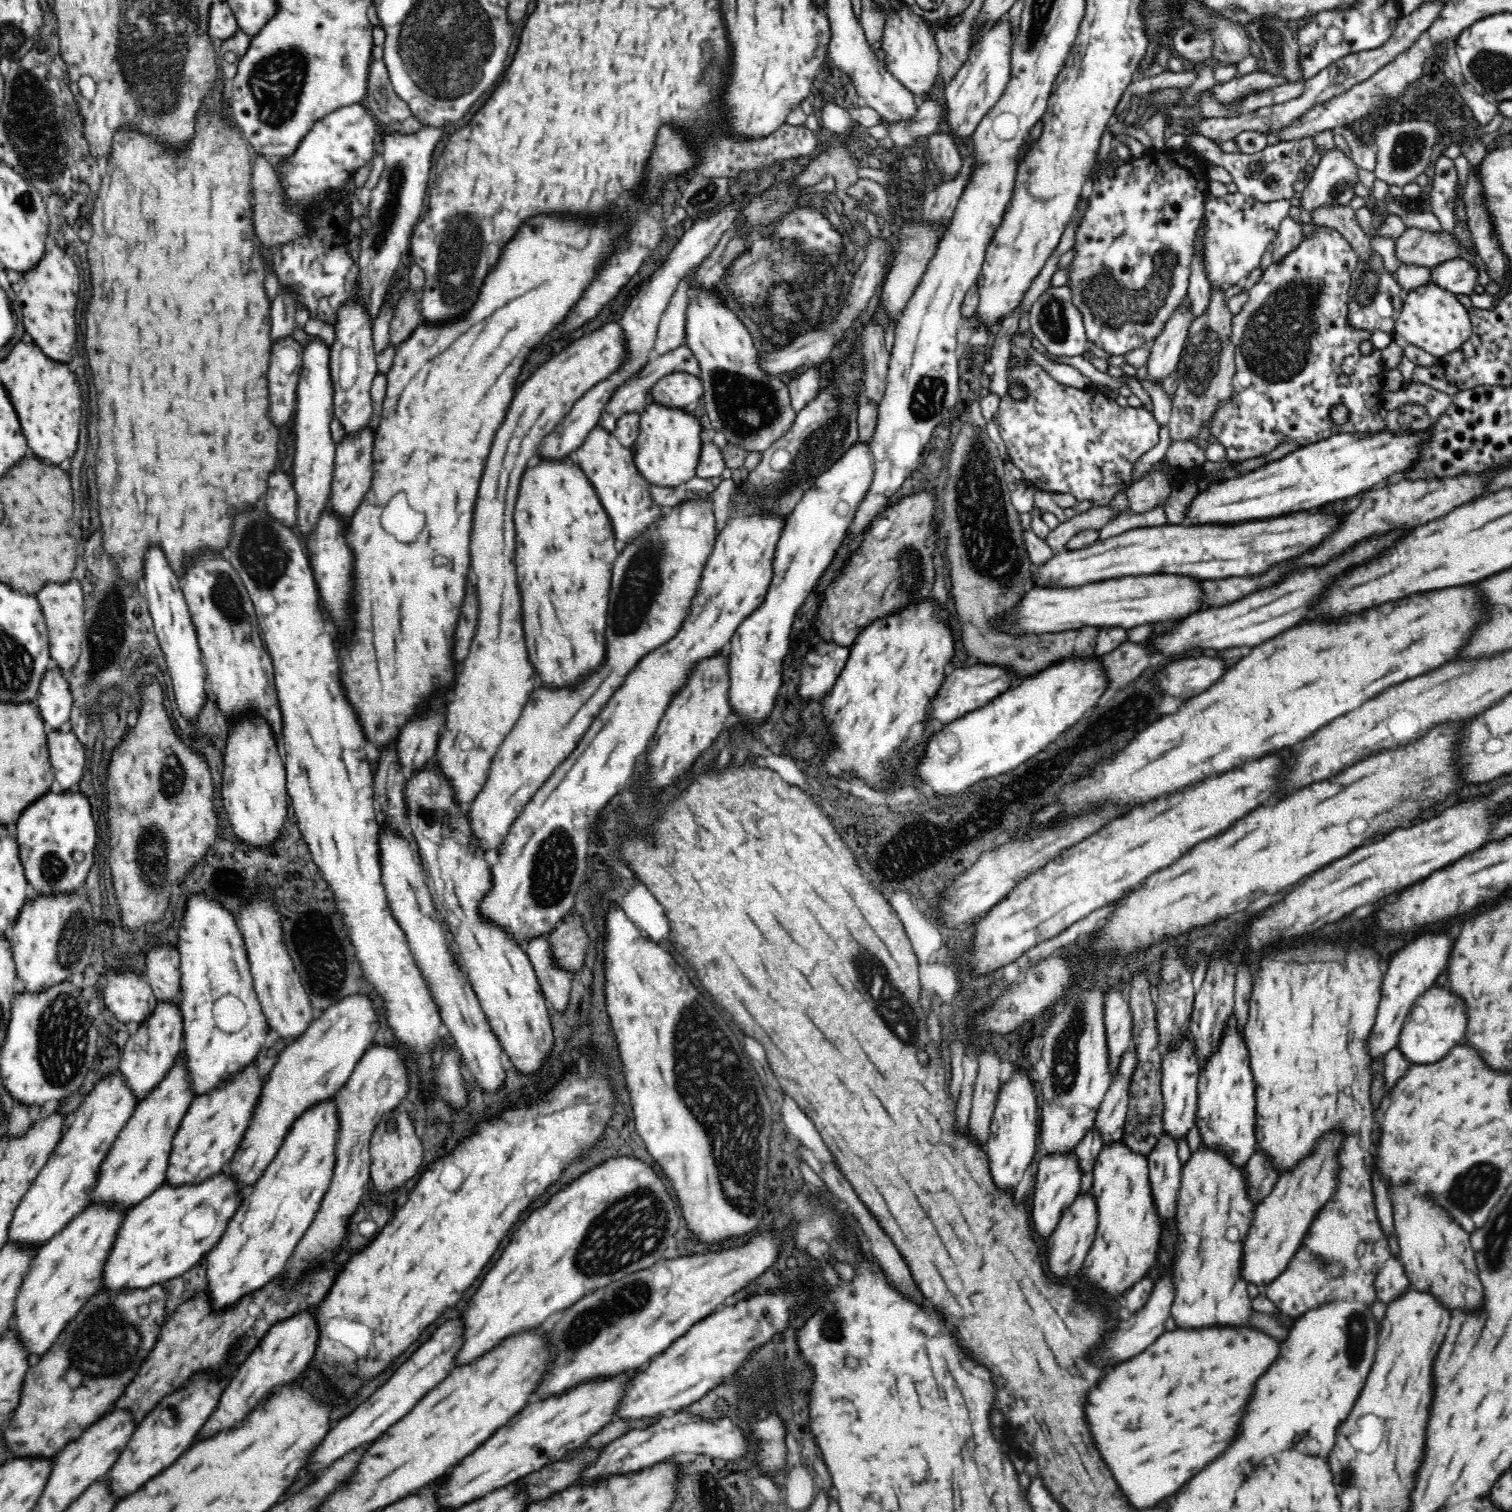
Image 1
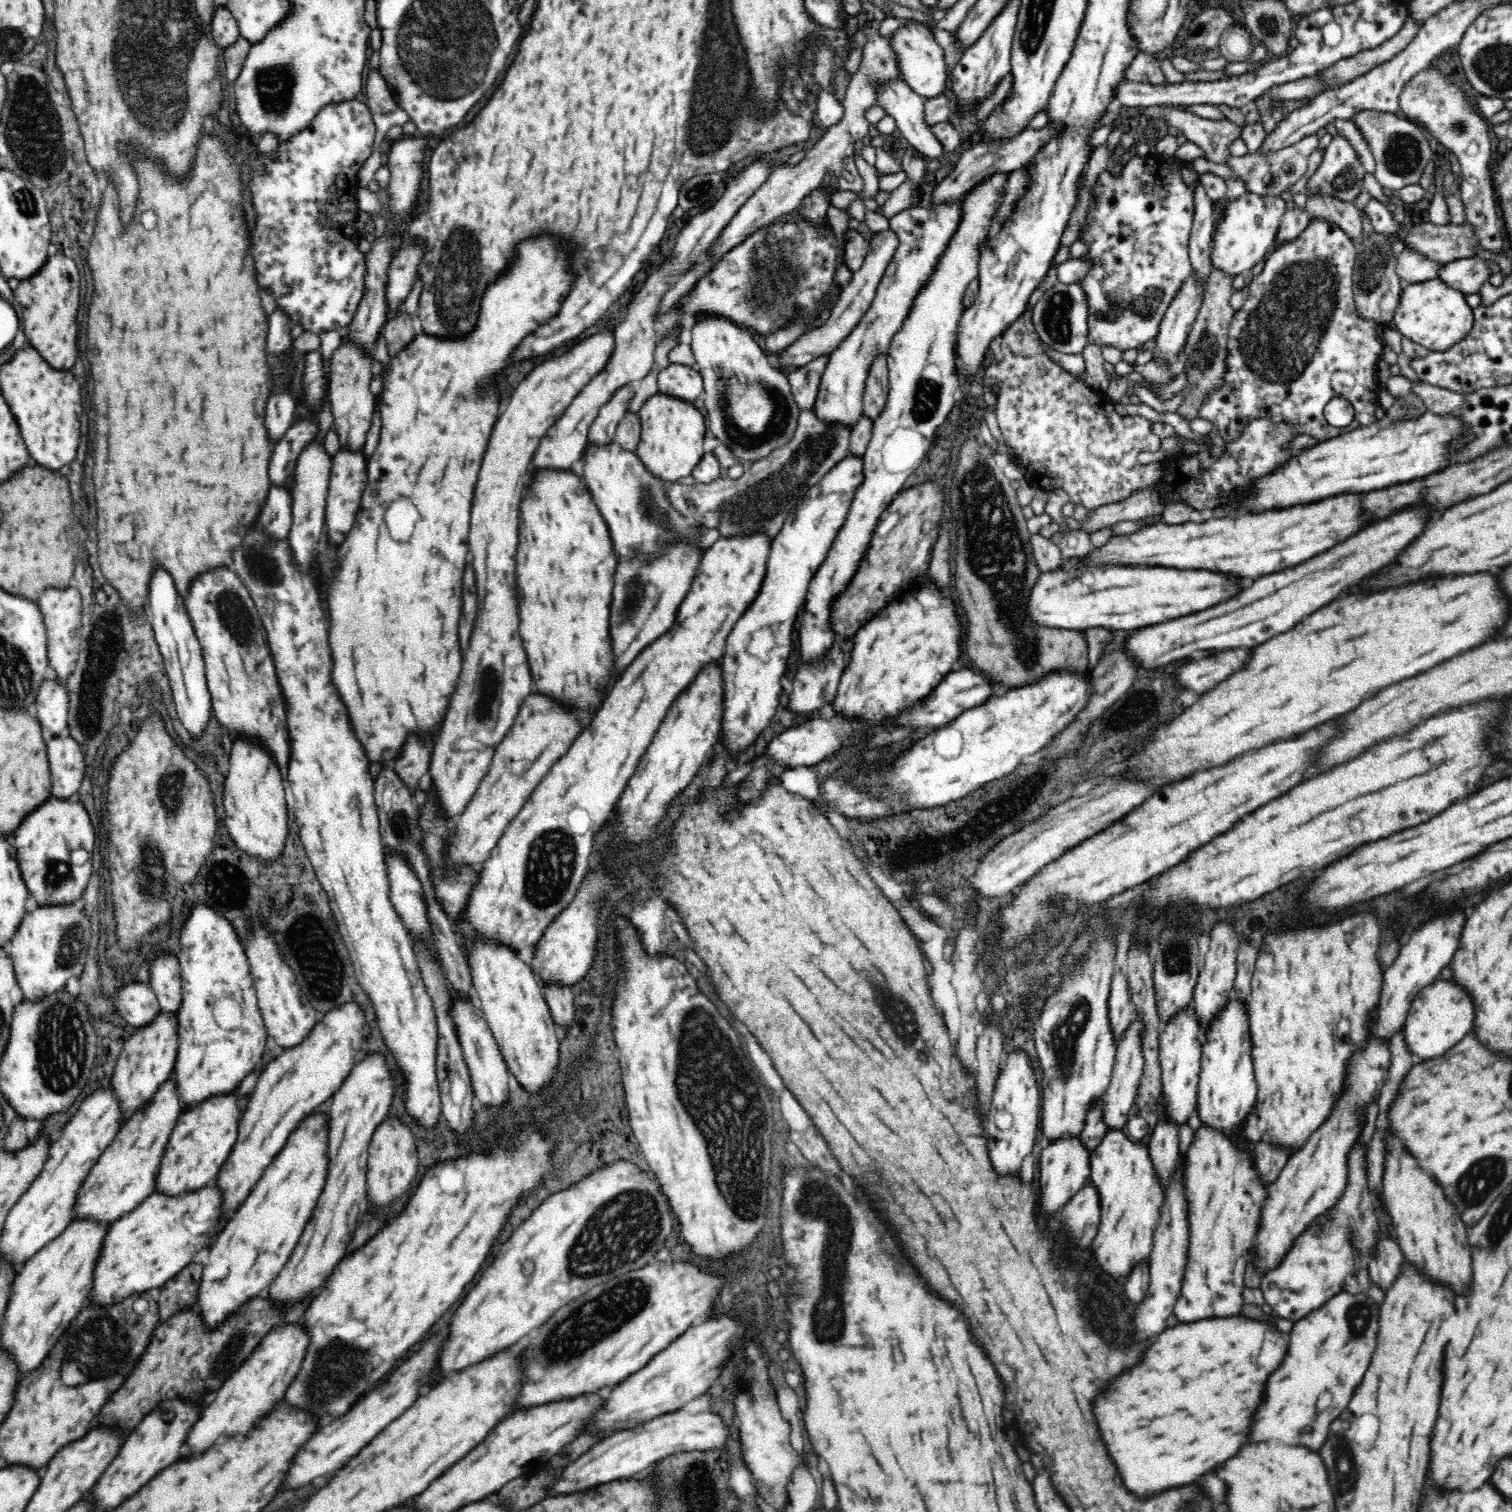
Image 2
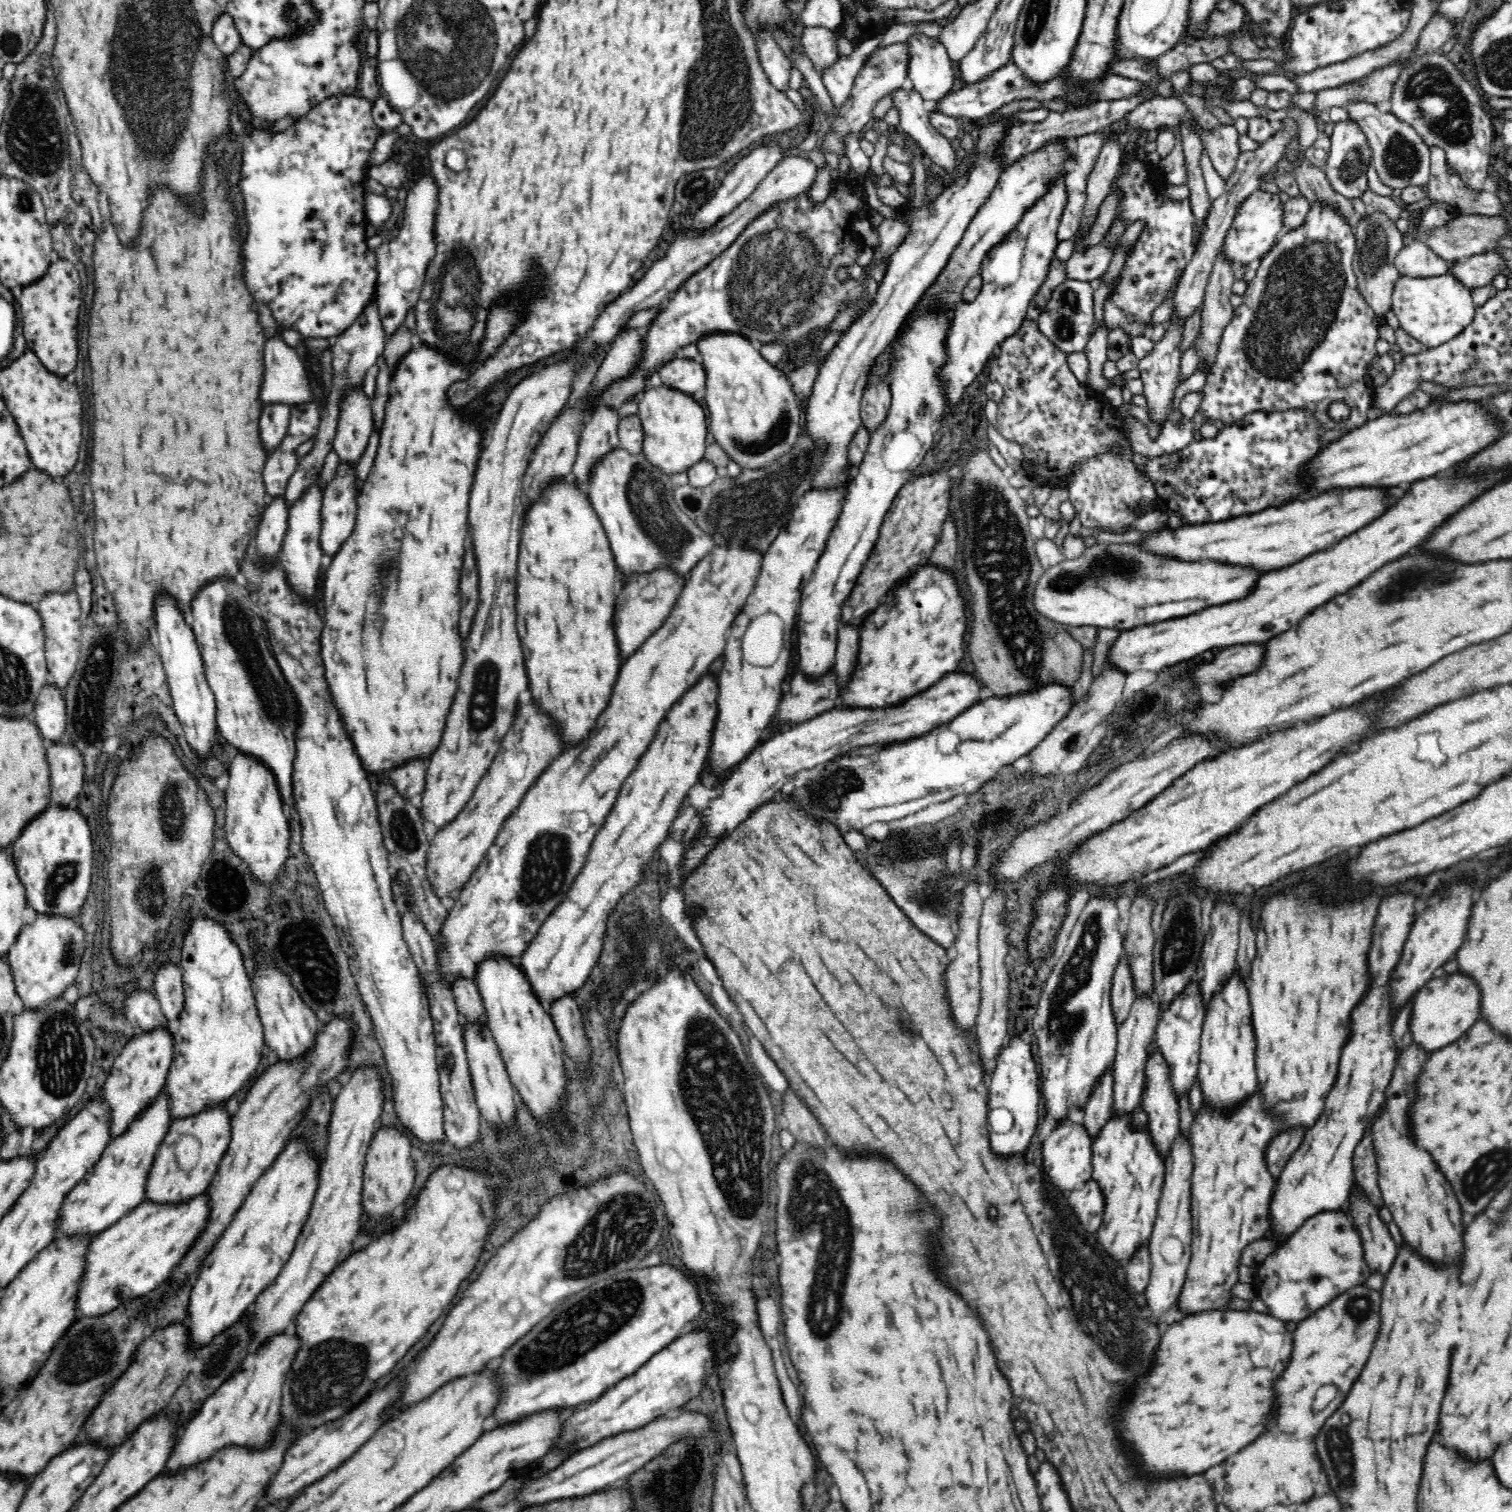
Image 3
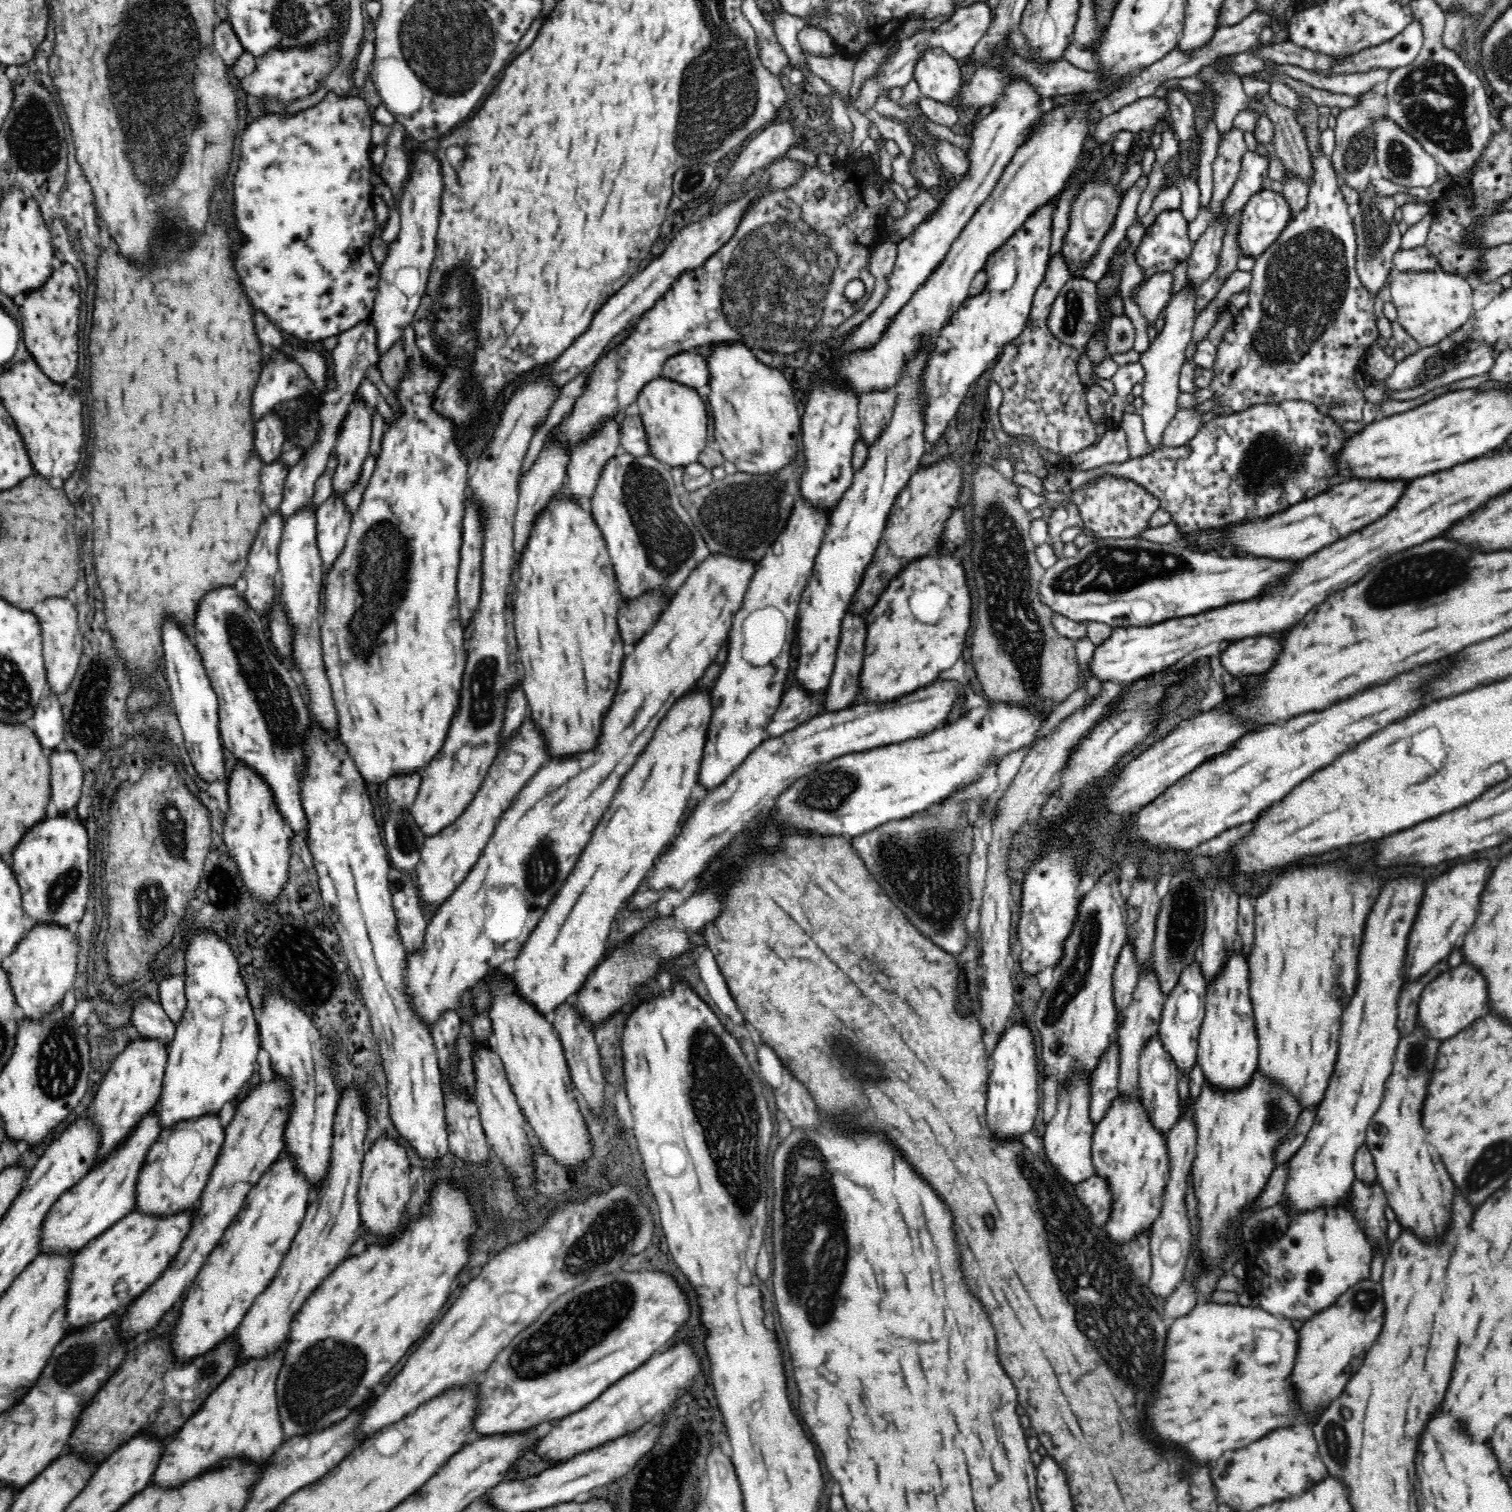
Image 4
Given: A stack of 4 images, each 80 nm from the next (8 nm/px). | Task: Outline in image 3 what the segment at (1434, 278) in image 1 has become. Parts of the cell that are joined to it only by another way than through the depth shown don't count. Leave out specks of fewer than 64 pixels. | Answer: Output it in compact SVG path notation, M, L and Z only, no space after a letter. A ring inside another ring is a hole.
M1486 251L1452 262L1446 273L1462 282L1466 288L1474 290L1490 284L1501 272L1506 272L1502 257L1498 253Z

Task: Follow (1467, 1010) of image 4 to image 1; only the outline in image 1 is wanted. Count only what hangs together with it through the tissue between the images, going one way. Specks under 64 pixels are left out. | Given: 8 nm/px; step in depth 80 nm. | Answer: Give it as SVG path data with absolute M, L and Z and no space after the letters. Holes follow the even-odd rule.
M1434 985L1414 1003L1399 1034L1398 1051L1412 1065L1434 1064L1442 1060L1450 1048L1460 1044L1464 1032L1466 1032L1464 1002L1450 989Z

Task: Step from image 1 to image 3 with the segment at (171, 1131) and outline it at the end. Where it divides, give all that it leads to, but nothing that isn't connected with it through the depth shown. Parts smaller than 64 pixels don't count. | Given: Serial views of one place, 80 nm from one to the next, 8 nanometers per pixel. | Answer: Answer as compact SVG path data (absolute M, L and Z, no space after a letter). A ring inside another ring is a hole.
M163 1089L154 1102L138 1114L125 1134L112 1138L97 1164L90 1168L82 1182L65 1196L59 1212L58 1236L101 1233L146 1200L147 1178L154 1157L172 1126L170 1107L167 1092Z

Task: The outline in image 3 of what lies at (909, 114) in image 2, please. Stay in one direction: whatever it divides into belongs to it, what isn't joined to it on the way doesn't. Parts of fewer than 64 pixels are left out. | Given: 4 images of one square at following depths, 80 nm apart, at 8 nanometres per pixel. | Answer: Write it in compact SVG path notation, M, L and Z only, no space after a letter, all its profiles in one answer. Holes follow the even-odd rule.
M909 85L902 86L890 92L892 95L892 107L899 115L897 128L914 140L924 154L930 157L932 163L938 168L952 171L956 162L956 154L950 141L940 135L932 126L930 120L929 102Z

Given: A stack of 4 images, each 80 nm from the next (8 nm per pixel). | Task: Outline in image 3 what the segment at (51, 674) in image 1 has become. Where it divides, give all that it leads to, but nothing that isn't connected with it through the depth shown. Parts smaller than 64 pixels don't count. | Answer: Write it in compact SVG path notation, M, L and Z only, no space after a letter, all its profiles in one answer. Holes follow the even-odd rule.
M45 683L36 702L38 730L46 742L58 742L66 730L66 700L55 684Z

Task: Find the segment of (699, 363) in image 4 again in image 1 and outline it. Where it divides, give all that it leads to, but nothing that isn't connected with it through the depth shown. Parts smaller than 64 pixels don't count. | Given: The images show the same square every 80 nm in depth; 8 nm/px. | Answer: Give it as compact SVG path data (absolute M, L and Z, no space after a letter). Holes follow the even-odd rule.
M675 372L661 378L650 390L652 400L664 407L690 410L702 398L701 378Z

